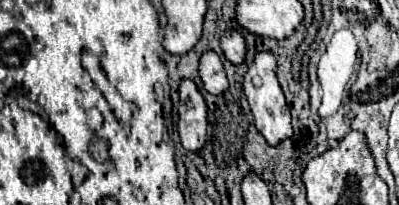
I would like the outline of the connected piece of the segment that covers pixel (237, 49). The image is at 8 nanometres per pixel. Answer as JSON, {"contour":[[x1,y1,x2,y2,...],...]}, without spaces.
{"contour":[[226,30,226,32,220,36,220,48,222,48,224,56,226,56,232,64,240,64,240,62,244,60,246,44,244,44,244,38,240,36,240,32,236,32,236,30]]}

